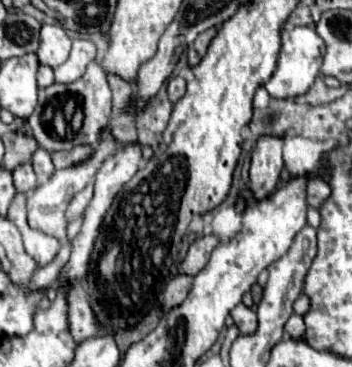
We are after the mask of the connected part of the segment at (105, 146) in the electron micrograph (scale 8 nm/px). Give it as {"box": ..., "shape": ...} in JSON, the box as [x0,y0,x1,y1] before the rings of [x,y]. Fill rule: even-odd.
{"box":[26,129,116,243],"shape":[[[106,129],[104,135],[102,135],[100,145],[98,145],[98,149],[96,149],[96,153],[94,153],[88,161],[84,161],[84,163],[80,163],[80,165],[74,165],[74,167],[68,167],[68,169],[60,169],[60,171],[56,171],[48,181],[40,183],[40,185],[28,195],[28,201],[26,201],[28,225],[30,225],[32,229],[36,229],[36,231],[42,231],[42,233],[48,233],[48,235],[58,237],[60,243],[66,243],[66,217],[64,217],[64,211],[66,211],[70,199],[72,199],[78,191],[82,191],[82,189],[86,187],[86,183],[92,181],[92,177],[94,177],[96,171],[100,169],[102,161],[104,161],[114,149],[116,149],[116,141],[110,137],[110,133],[108,133],[108,129]]]}

